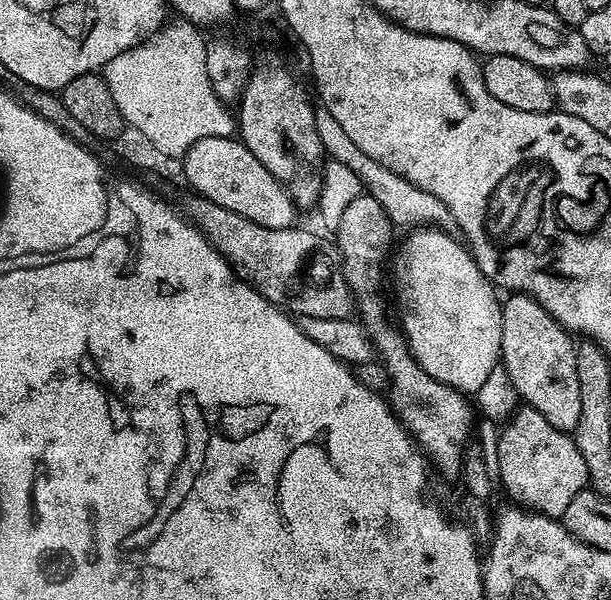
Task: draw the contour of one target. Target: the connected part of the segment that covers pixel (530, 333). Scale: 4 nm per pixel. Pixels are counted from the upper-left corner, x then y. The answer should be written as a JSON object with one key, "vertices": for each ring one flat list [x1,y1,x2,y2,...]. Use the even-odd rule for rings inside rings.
{"vertices":[[511,293,506,298,501,303,501,364,508,369,515,394,557,429,574,432,577,421,581,421,581,385,577,382,576,344,571,343,572,336,531,295]]}

